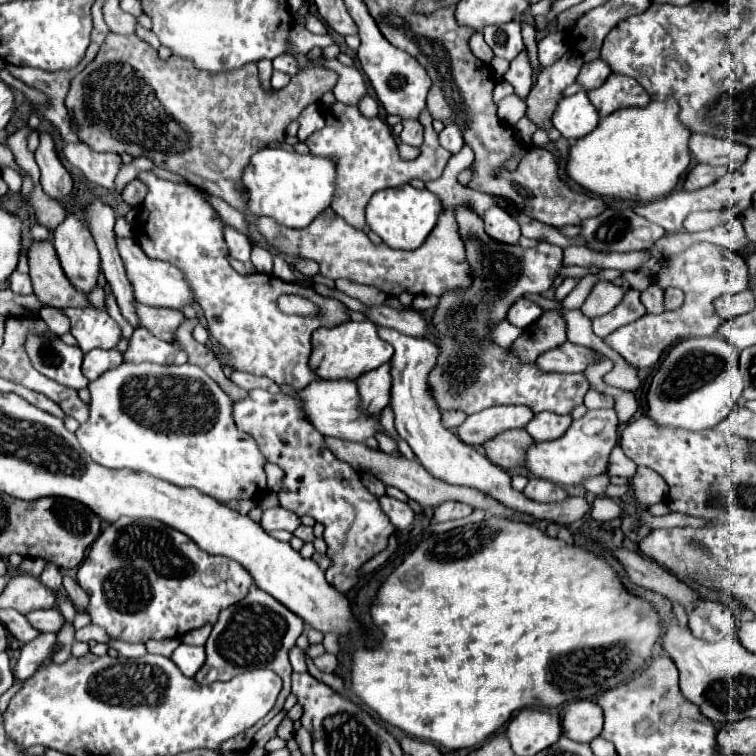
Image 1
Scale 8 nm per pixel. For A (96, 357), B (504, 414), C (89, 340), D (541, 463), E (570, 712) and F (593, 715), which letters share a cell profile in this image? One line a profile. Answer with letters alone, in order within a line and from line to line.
A
B
C
D
E F

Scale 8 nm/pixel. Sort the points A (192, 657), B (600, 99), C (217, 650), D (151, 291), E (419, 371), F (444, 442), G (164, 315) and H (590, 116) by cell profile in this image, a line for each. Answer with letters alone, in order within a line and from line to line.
A
B
C
D
E F
G
H

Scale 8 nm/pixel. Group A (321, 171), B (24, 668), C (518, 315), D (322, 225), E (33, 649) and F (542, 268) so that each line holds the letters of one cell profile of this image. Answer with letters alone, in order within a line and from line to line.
A
B E
C
D
F

